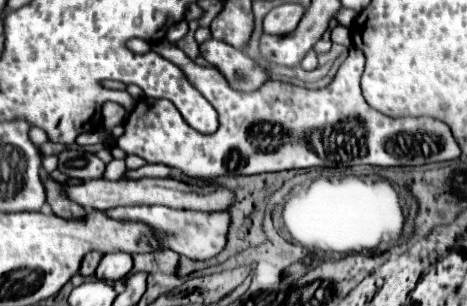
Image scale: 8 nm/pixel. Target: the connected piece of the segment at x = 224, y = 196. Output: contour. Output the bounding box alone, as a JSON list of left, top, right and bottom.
[64,178,232,212]

